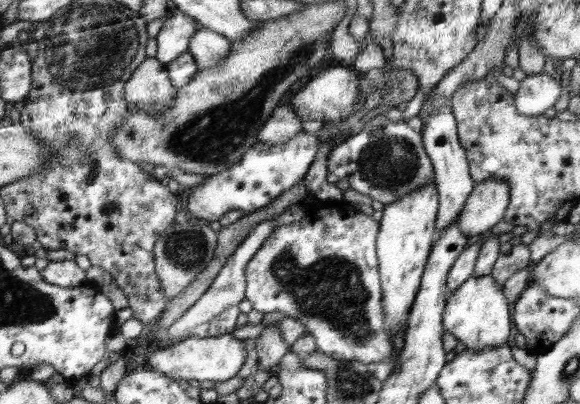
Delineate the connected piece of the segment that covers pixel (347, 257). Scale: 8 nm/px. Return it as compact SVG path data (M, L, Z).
M322 204L322 211L324 215L322 217L316 217L311 213L306 215L300 221L294 221L290 224L280 225L276 228L276 231L262 243L260 249L254 254L254 257L248 262L245 267L246 287L245 296L248 301L251 301L255 310L262 313L274 313L274 311L280 311L287 317L296 318L306 326L306 331L311 336L316 338L317 349L322 353L331 355L334 359L344 361L358 360L362 363L380 363L381 361L387 361L392 357L392 351L394 351L393 338L390 331L387 331L386 326L386 313L382 310L382 290L380 289L380 274L379 274L379 256L378 245L376 239L378 238L378 221L374 221L372 217L368 215L362 215L358 213L356 209L348 209L348 211L338 211L338 209L324 209Z

